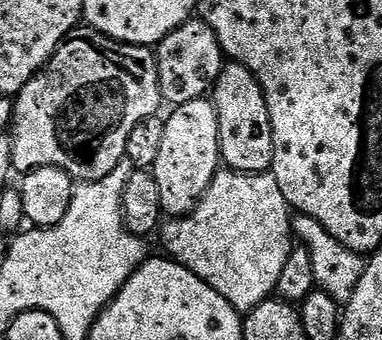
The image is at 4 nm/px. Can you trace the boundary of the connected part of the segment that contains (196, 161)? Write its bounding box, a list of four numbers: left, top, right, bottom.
[150,97,222,218]

